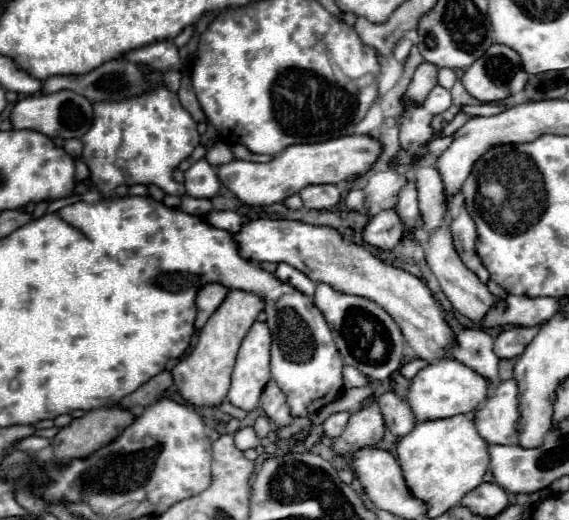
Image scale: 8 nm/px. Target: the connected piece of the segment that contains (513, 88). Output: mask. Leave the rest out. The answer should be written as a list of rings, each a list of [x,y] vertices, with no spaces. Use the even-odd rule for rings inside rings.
[[[492,44],[486,50],[486,56],[478,58],[462,76],[462,84],[466,92],[470,92],[470,96],[474,96],[480,102],[498,102],[512,94],[518,94],[524,90],[526,82],[528,82],[528,74],[522,68],[522,60],[518,52],[514,52],[504,44]]]

